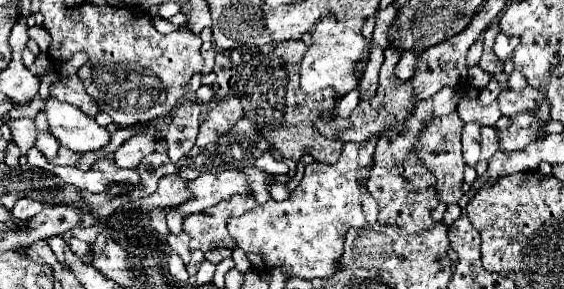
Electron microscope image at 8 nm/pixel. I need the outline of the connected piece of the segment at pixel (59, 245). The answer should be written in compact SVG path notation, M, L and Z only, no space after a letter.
M51 236L47 239L47 242L49 246L52 248L52 251L55 253L55 255L58 255L57 260L65 265L64 248L66 243L64 239L59 236Z

